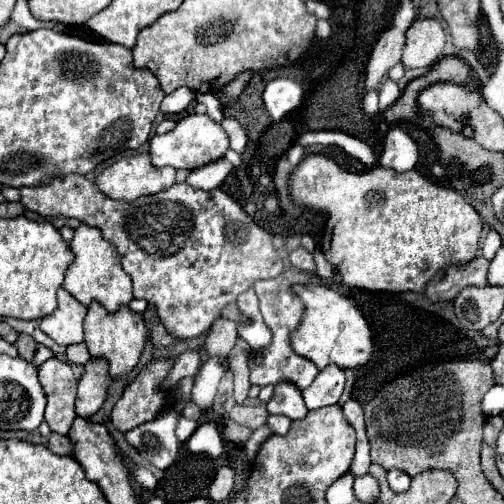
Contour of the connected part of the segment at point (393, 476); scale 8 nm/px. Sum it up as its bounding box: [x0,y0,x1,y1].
[388,470,410,492]

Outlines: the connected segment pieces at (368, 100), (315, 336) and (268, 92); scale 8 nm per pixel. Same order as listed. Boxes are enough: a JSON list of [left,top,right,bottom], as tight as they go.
[[364,90,378,114],[292,284,376,370],[264,78,304,122]]

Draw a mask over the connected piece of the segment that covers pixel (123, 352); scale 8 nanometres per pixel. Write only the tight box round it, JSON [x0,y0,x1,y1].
[84,304,148,378]

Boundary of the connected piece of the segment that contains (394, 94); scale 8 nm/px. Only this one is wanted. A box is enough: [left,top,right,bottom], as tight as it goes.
[380,78,400,108]

